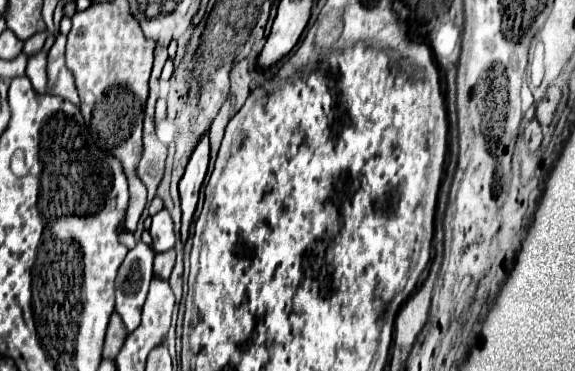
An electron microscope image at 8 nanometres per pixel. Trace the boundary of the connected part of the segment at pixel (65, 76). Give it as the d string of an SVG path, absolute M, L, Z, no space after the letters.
M59 34L47 55L47 92L61 96L73 104L79 104L79 94L71 72L65 64L67 36Z

